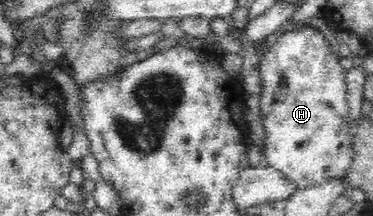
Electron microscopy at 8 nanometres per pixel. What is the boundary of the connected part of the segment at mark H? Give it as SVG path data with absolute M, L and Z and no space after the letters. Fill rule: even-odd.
M307 25L297 29L295 32L286 32L282 36L279 36L276 43L260 59L260 75L263 79L263 90L259 98L263 122L267 131L265 145L263 147L264 156L262 164L281 170L289 179L295 181L298 188L307 187L307 185L313 185L313 183L319 183L319 181L325 181L331 177L339 178L341 175L346 175L347 169L349 169L349 163L351 163L351 157L353 157L348 106L345 100L345 76L339 64L340 57L338 54L333 53L331 47L333 45L329 43L327 37L321 31Z

